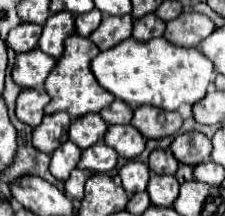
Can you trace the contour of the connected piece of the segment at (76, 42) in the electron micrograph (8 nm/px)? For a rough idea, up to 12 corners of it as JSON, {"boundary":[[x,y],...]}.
{"boundary":[[71,34],[45,80],[45,114],[79,118],[115,100],[91,60],[99,48]]}

